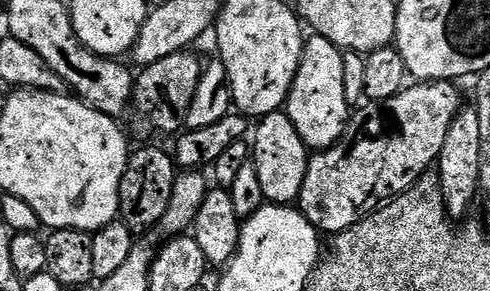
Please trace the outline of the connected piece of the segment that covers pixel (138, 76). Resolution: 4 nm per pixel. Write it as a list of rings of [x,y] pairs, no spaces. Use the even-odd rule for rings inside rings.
[[[192,51],[166,55],[166,59],[158,59],[158,63],[143,66],[135,74],[132,87],[131,108],[136,109],[136,125],[144,133],[172,133],[176,135],[185,128],[188,112],[194,103],[194,95],[198,91],[200,76],[205,66],[200,65]]]

